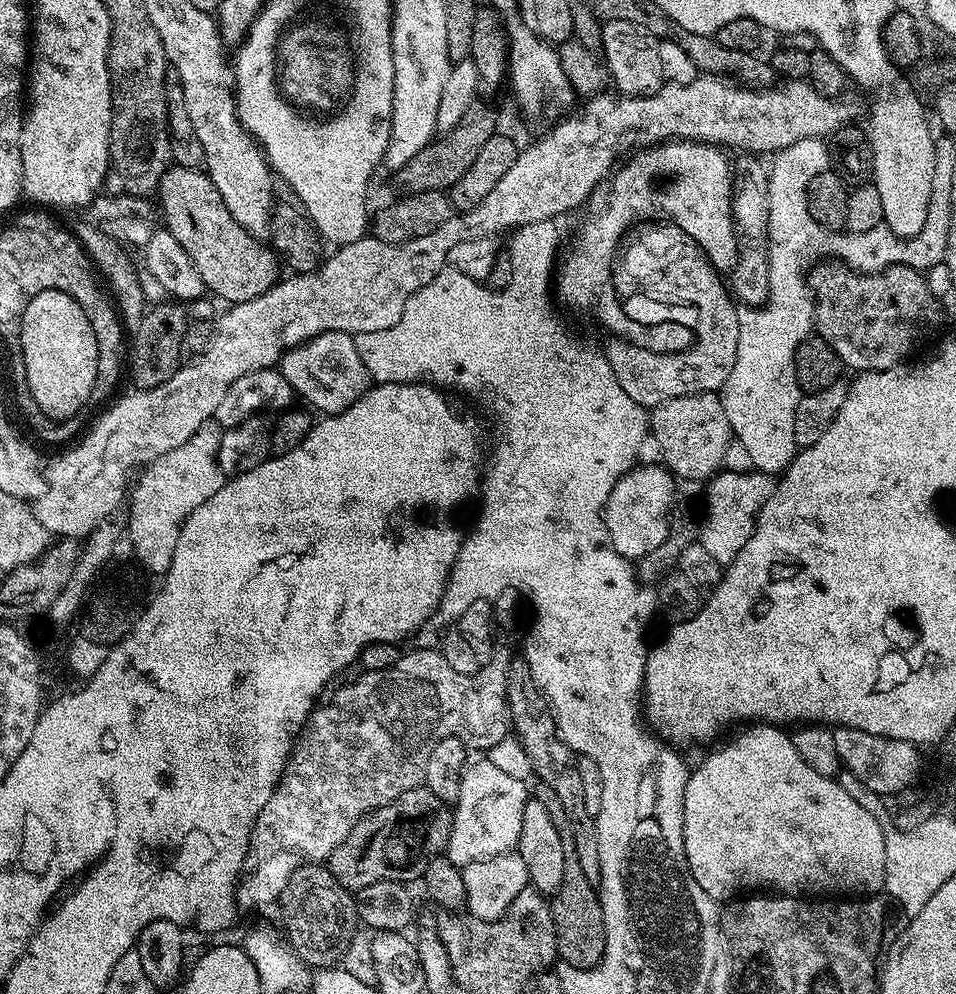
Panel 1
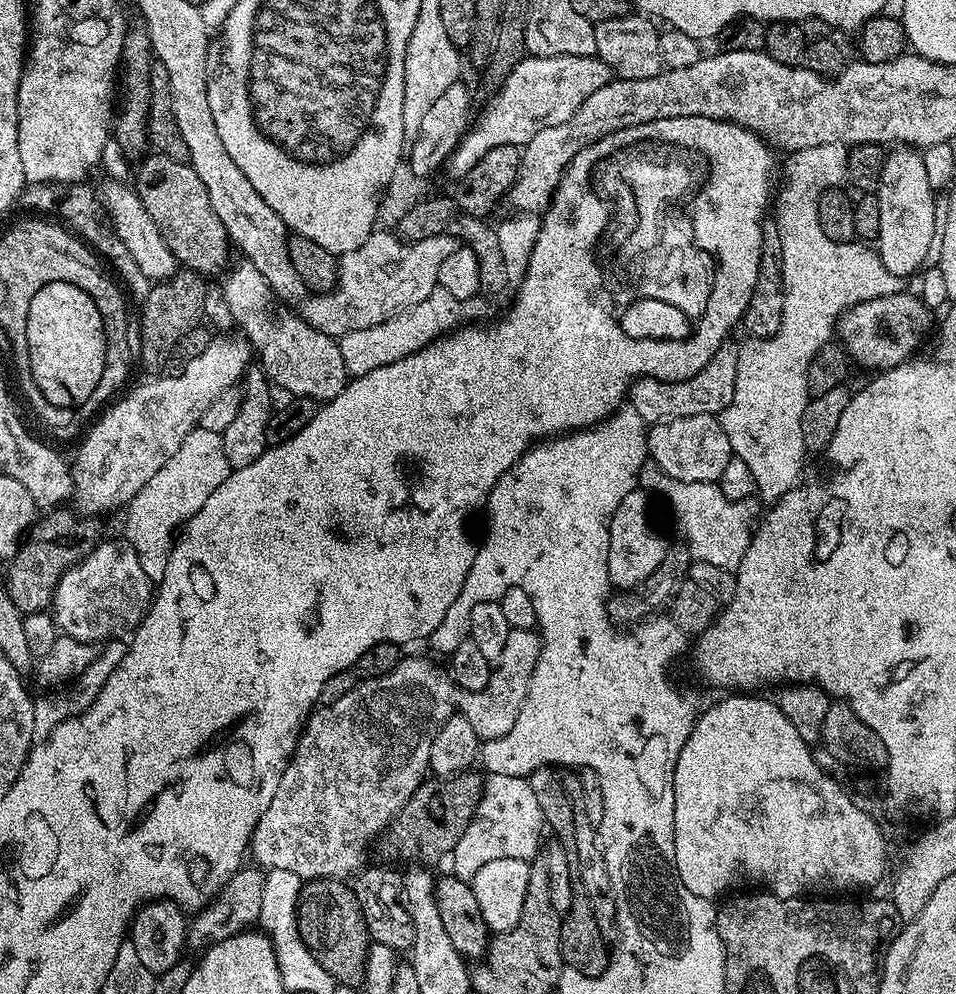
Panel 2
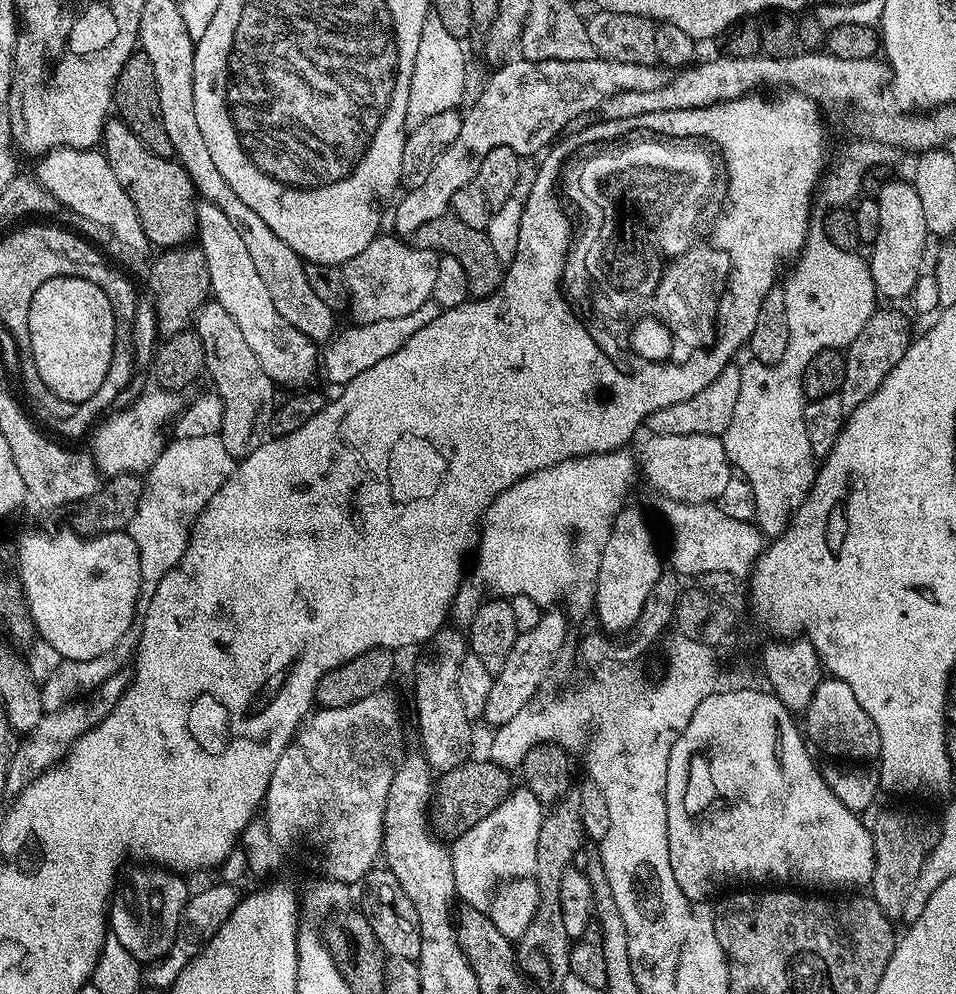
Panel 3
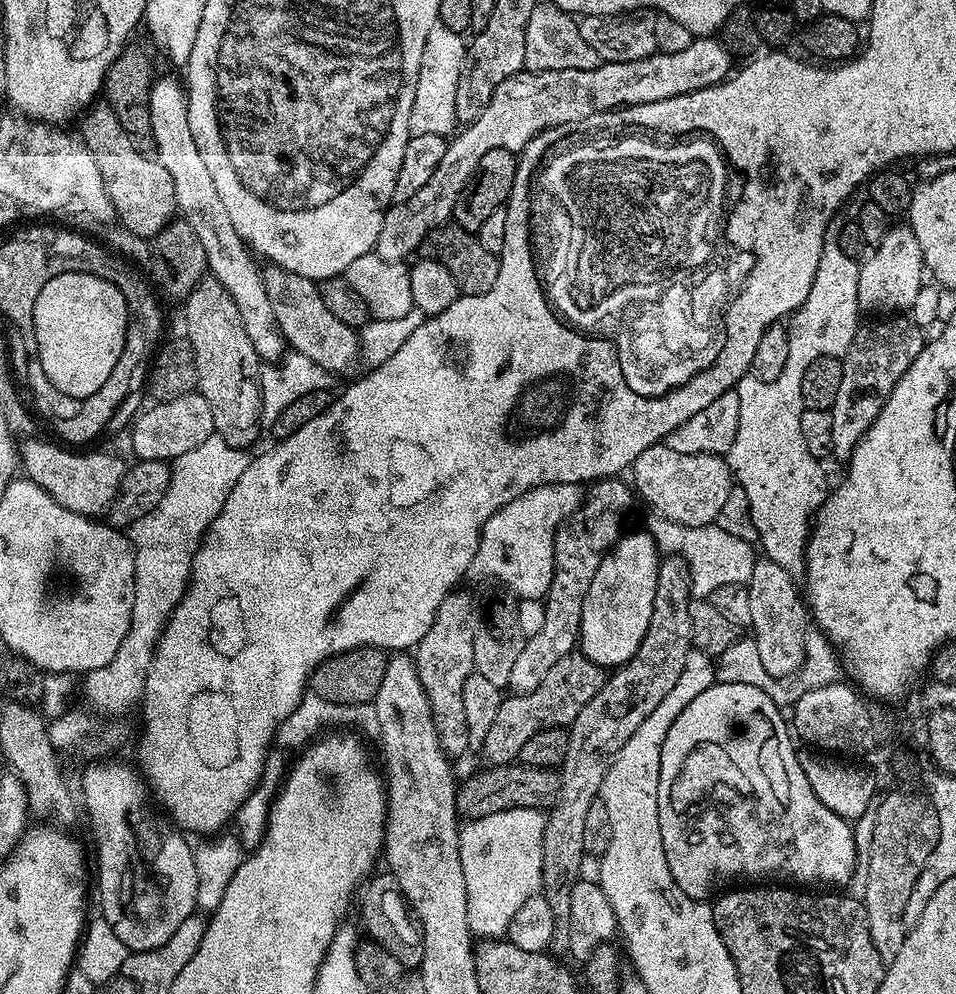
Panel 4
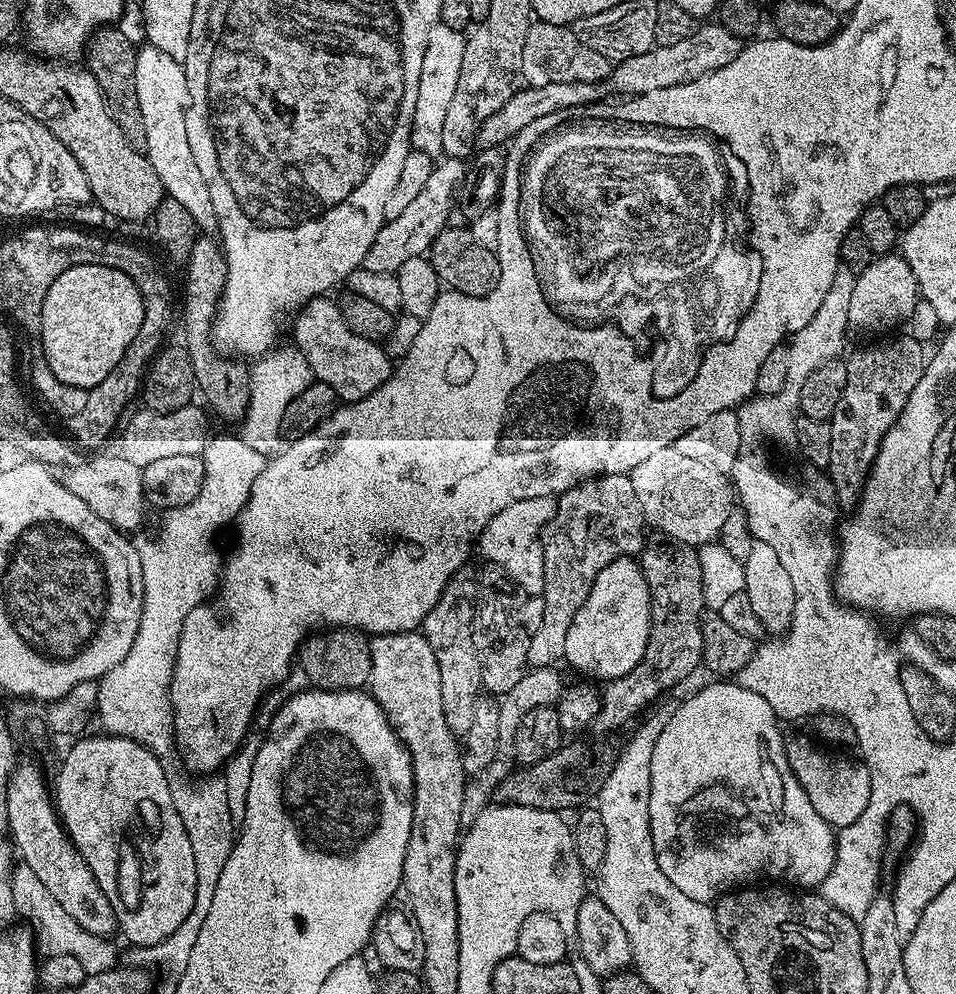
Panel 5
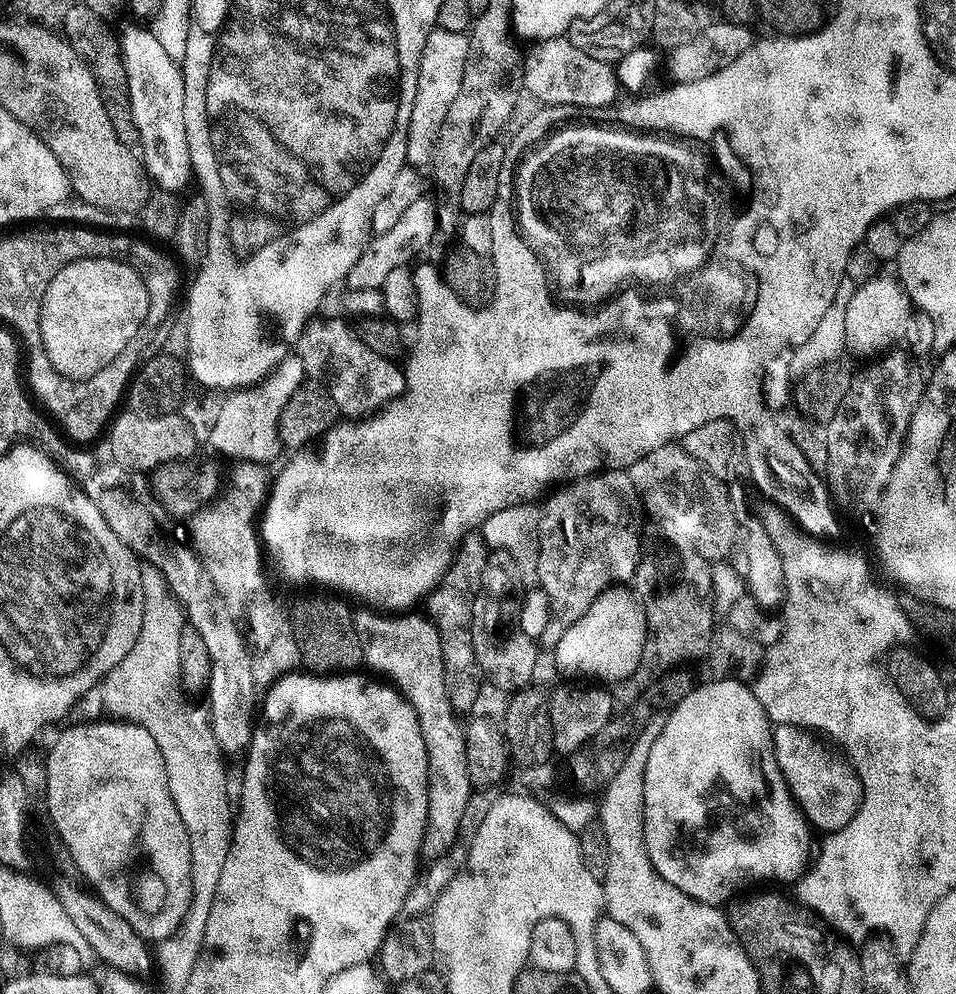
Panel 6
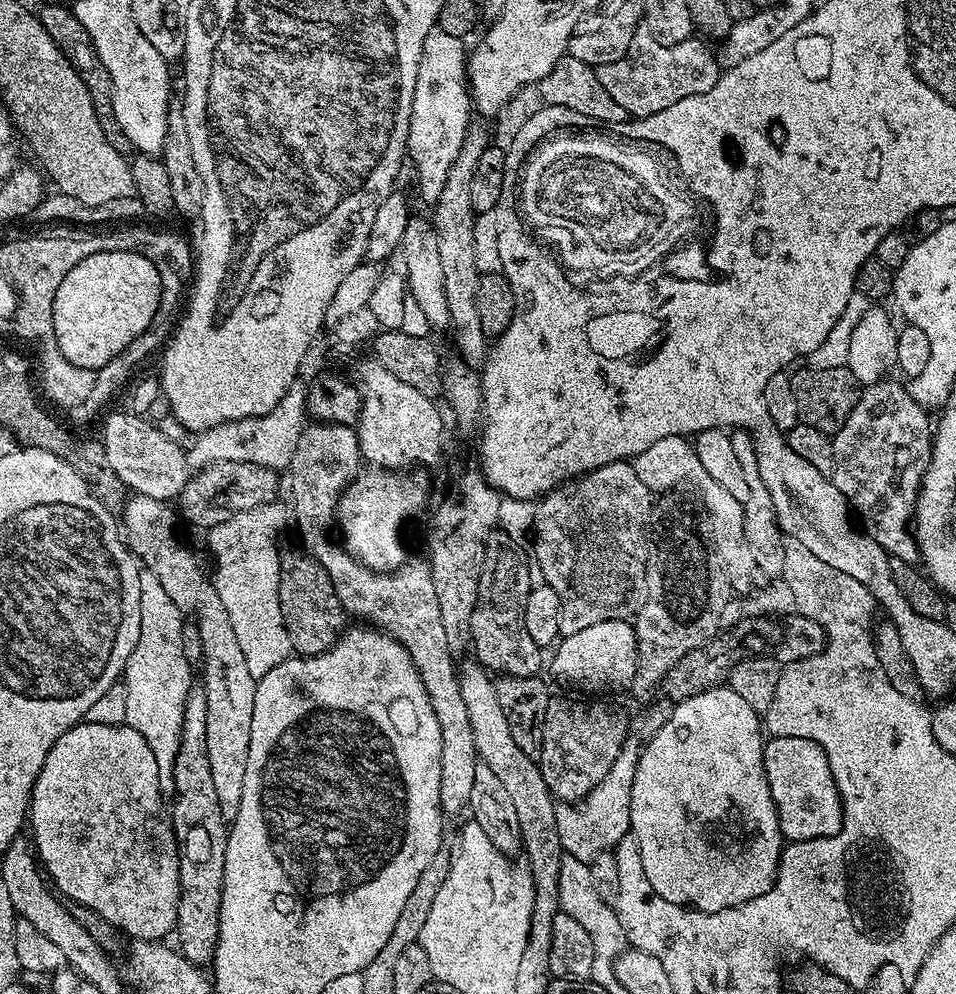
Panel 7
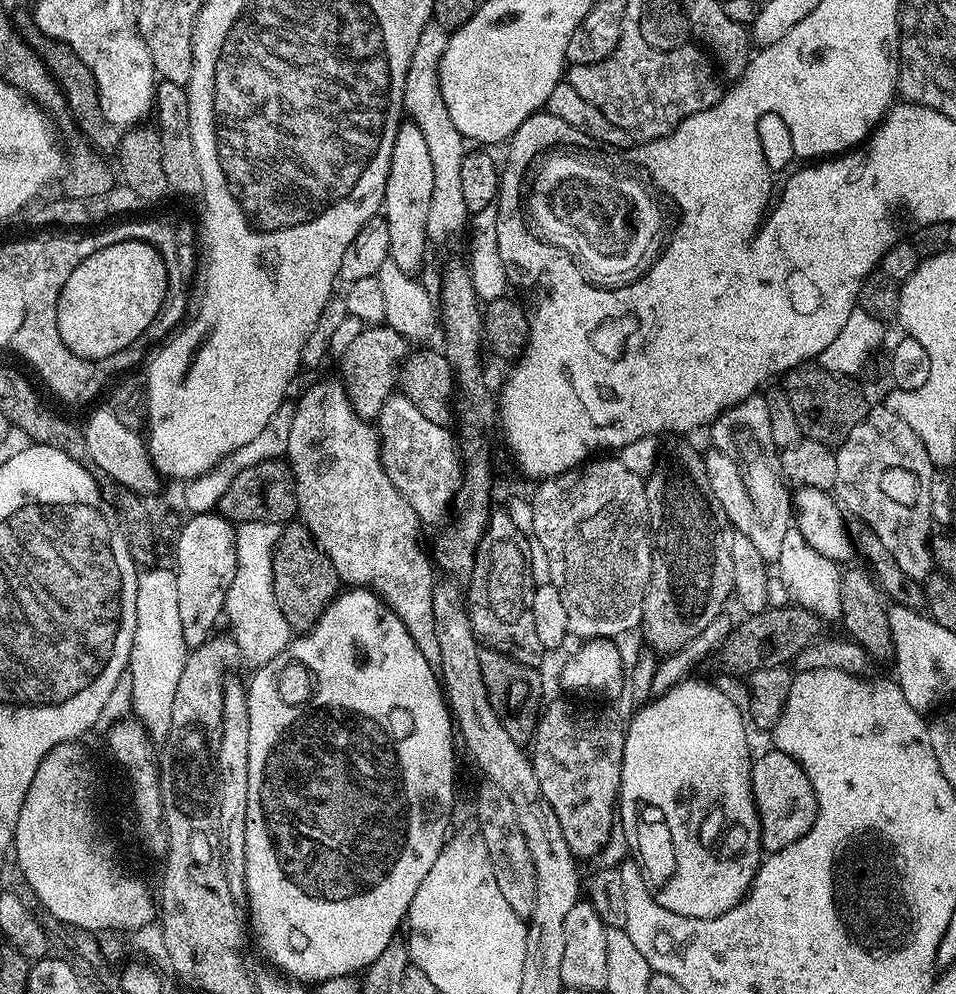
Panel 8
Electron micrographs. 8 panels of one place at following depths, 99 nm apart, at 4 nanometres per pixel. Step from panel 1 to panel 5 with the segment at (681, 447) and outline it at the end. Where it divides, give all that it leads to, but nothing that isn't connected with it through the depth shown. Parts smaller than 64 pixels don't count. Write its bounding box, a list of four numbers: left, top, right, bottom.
[630,447,734,546]

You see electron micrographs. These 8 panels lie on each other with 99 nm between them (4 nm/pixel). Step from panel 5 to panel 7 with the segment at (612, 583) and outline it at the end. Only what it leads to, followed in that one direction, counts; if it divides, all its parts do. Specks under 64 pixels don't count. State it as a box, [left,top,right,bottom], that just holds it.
[553,620,636,694]

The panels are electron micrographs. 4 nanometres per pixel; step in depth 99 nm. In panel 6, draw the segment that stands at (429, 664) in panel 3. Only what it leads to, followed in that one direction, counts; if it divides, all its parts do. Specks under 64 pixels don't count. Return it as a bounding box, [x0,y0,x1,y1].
[426,534,489,714]

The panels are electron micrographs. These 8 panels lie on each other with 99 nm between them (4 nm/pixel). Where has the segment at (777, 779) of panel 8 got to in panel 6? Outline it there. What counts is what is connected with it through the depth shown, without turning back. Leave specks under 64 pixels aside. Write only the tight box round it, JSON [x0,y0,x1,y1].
[772,724,863,833]

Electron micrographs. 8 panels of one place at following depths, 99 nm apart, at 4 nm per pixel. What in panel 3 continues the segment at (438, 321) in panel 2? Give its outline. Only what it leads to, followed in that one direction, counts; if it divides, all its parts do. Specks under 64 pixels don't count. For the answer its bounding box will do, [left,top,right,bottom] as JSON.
[322,302,442,386]

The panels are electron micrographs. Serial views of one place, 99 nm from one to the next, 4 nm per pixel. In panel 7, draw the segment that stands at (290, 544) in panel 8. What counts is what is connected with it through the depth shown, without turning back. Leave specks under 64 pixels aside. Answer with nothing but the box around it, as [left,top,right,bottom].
[278,551,346,656]

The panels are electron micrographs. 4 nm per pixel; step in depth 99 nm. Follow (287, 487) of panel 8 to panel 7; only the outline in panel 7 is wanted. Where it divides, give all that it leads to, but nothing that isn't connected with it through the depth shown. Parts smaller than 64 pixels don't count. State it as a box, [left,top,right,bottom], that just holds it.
[178,462,280,524]

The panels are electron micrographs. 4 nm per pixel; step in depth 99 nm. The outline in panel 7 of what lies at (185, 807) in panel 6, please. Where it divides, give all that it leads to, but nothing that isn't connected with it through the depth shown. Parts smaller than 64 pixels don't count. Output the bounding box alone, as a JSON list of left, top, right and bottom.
[122,570,193,794]

